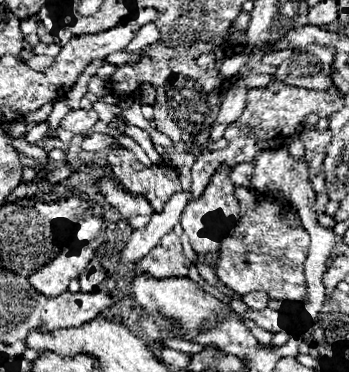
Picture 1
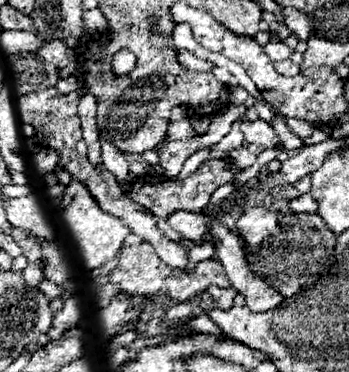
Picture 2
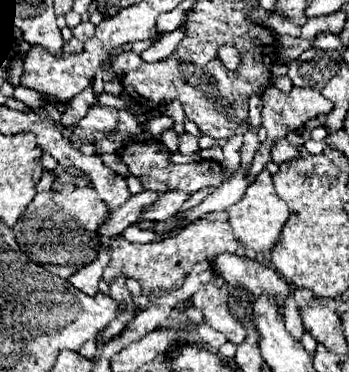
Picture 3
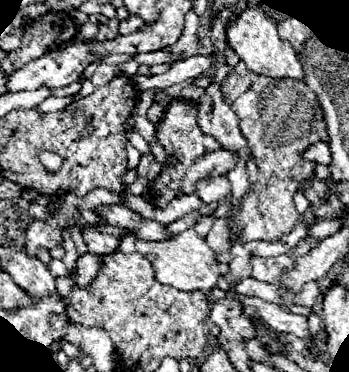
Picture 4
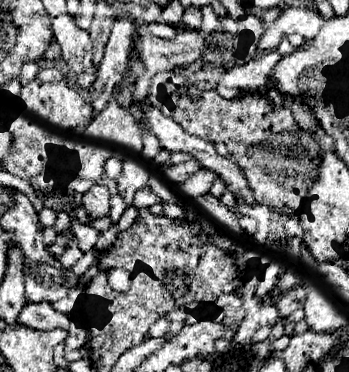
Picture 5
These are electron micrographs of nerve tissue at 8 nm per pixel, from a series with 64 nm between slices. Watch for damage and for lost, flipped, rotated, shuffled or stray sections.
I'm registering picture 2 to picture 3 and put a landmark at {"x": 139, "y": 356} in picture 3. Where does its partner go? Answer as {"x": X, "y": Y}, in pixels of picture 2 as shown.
{"x": 204, "y": 368}

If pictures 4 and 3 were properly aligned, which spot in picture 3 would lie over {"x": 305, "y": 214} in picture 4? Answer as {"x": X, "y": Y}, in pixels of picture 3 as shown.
{"x": 143, "y": 301}

